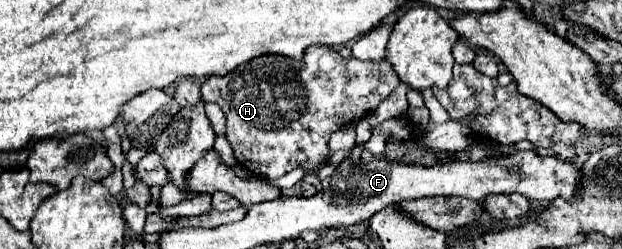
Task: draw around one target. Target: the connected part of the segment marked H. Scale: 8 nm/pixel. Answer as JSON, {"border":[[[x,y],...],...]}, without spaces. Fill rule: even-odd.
{"border":[[[309,46],[301,60],[283,58],[279,54],[265,54],[245,62],[225,76],[211,76],[201,84],[201,98],[215,102],[227,114],[227,134],[233,154],[245,170],[265,180],[277,180],[297,166],[315,170],[329,158],[329,136],[349,122],[357,122],[375,110],[395,88],[399,76],[387,60],[361,62],[355,56],[343,58],[335,48]]]}

